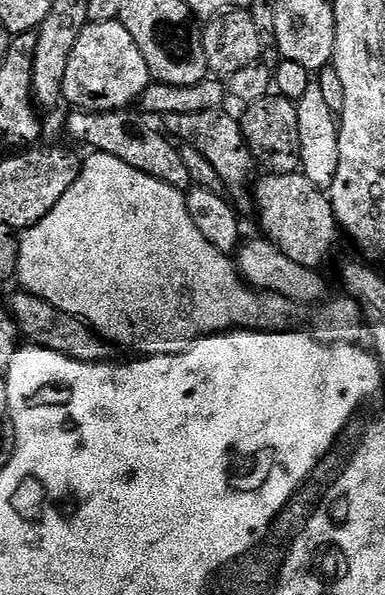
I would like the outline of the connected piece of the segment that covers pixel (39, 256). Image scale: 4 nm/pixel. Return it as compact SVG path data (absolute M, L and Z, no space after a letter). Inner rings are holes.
M95 152L89 155L83 159L80 175L70 184L70 192L54 204L43 220L19 235L16 272L27 293L46 300L56 310L73 314L105 342L113 347L125 346L136 356L181 354L200 338L237 328L261 332L311 328L317 339L329 344L351 346L361 341L360 329L364 322L366 326L366 315L355 298L340 296L337 302L325 301L324 310L316 311L311 305L249 286L240 277L233 259L218 252L198 232L181 191L154 180L154 176L146 176L146 172L138 172L138 168L130 168L130 164L122 164L118 156Z

